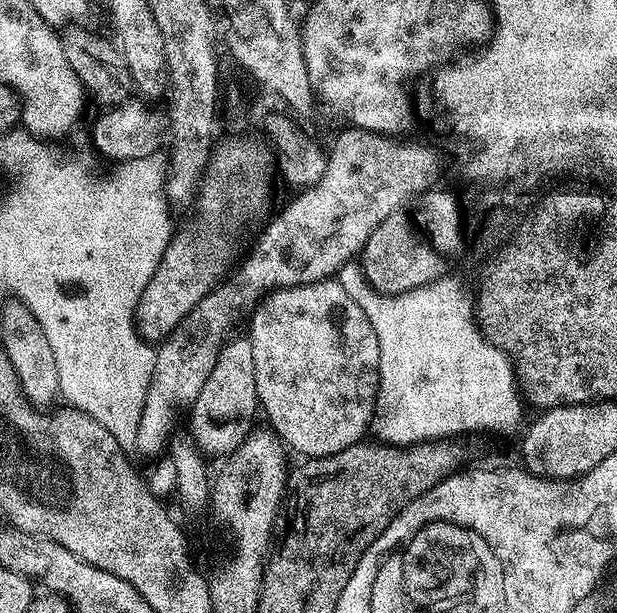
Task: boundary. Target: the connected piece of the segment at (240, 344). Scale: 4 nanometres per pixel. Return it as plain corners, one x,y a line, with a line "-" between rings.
249,338
234,339
227,339
222,345
216,366
212,366
212,374
208,374
208,382
204,382
200,394
192,401
194,414
190,418
193,435
203,453
215,452
221,458
229,457
246,441
253,429
250,427
254,424
254,415
260,412
252,342

